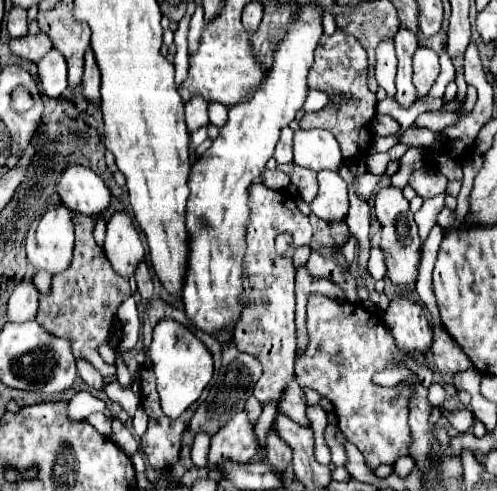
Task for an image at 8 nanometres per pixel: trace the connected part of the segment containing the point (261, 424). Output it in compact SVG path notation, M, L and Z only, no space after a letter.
M270 402L263 404L263 411L256 423L254 430L258 436L261 447L265 447L266 436L268 430L271 428L271 422L275 419L277 414L277 403Z

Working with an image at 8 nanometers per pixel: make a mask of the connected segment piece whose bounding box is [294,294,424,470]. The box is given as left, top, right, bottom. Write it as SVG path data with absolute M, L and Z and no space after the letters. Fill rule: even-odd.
M310 294L308 300L308 336L310 344L308 350L296 360L296 380L304 388L314 388L320 396L328 398L334 406L334 414L338 420L338 428L348 442L352 442L364 456L366 466L370 470L378 468L380 464L394 464L400 456L410 454L410 426L408 426L408 386L396 388L380 388L372 384L372 374L384 370L390 364L404 366L404 358L412 358L424 366L424 354L400 354L390 330L372 316L364 306L350 304L350 302L334 302L322 294Z

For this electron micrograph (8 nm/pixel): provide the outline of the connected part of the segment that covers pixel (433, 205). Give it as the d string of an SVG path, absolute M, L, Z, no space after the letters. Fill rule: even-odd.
M438 194L434 198L424 198L422 208L414 214L414 220L416 220L418 228L420 228L420 238L422 240L426 240L430 228L436 224L436 218L438 218L440 210L444 208L444 196L446 194Z

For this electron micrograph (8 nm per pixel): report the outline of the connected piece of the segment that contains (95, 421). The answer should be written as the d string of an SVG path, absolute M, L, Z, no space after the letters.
M96 412L96 414L90 414L86 418L102 436L110 436L110 420L102 414L102 412Z

